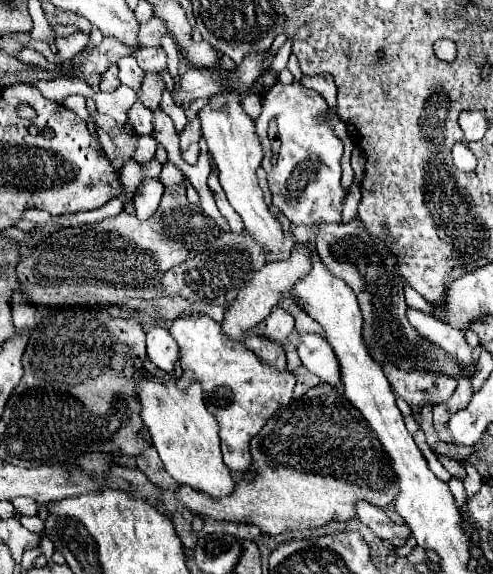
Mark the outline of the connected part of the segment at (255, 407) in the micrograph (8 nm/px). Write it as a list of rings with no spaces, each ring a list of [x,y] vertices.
[[[181,317],[169,325],[171,337],[181,349],[181,367],[185,371],[179,381],[181,387],[193,379],[203,385],[203,403],[207,411],[217,419],[221,431],[221,451],[223,463],[233,471],[247,471],[249,441],[261,427],[271,419],[271,415],[287,405],[293,397],[295,377],[289,371],[279,371],[249,351],[241,341],[227,339],[219,323],[209,317]]]

